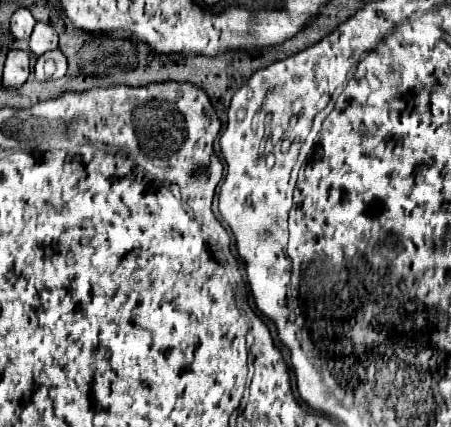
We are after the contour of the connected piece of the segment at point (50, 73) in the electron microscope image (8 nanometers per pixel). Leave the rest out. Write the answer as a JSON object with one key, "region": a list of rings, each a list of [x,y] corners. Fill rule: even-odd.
{"region":[[[59,49],[43,53],[35,63],[35,77],[39,81],[61,79],[65,73],[67,73],[67,59]]]}

